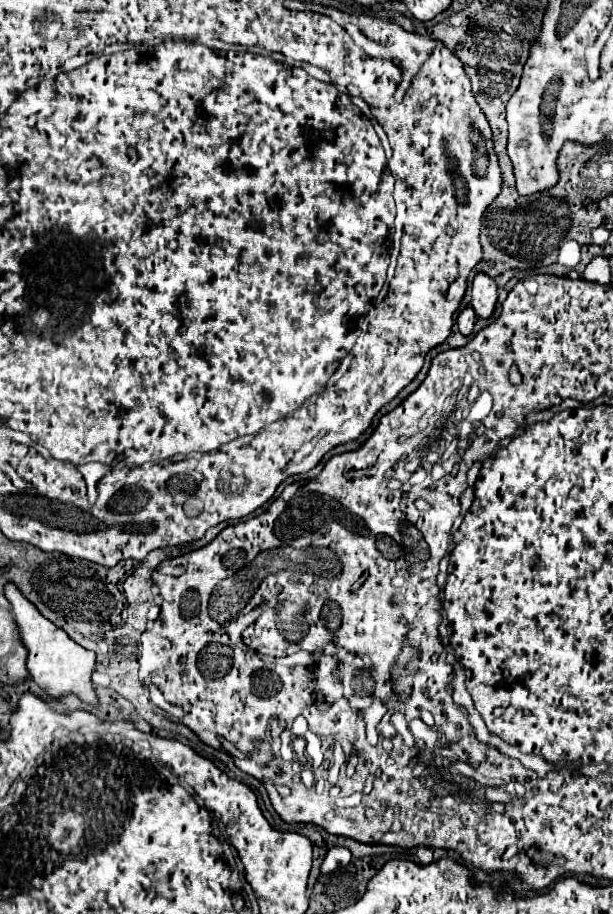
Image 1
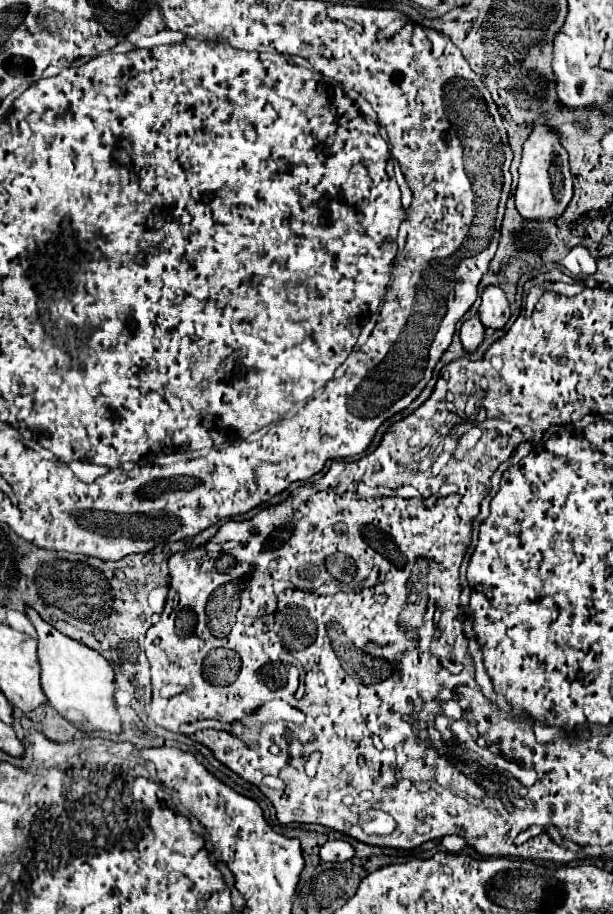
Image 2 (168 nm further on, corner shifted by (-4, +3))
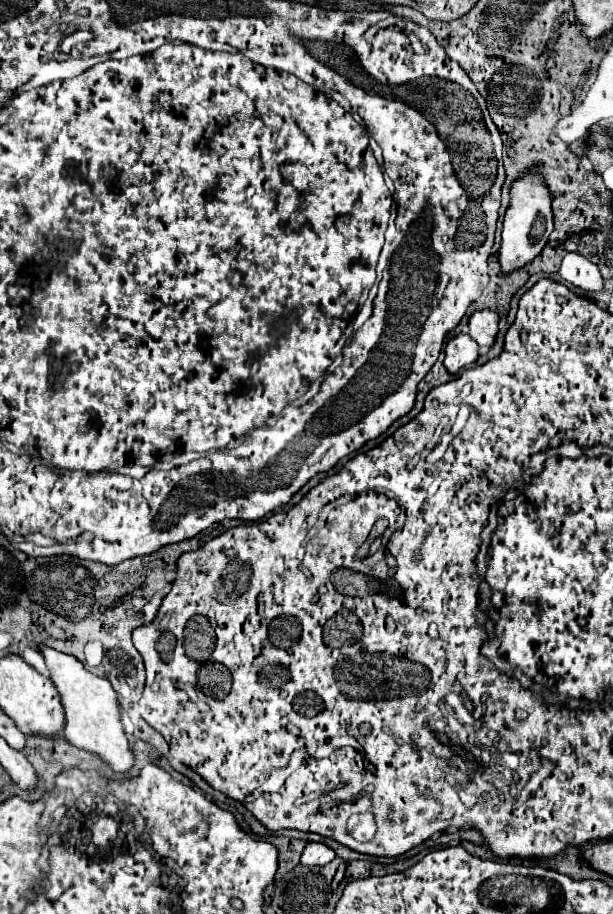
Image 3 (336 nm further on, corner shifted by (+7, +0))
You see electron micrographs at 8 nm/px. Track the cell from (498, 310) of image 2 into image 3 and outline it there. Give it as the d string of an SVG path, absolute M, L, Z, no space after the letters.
M479 309L469 319L469 337L479 347L491 347L499 331L499 315L491 309Z

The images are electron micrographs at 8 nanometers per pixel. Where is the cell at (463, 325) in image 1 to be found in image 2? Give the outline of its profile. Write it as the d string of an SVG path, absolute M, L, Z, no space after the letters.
M478 316L466 320L460 328L460 342L462 342L464 352L474 354L478 350L478 346L482 344L482 340L484 340L484 326L478 320Z

